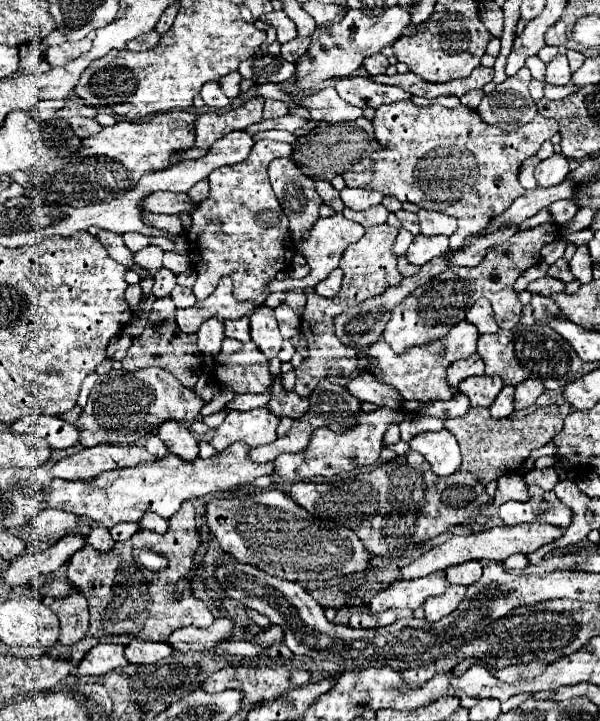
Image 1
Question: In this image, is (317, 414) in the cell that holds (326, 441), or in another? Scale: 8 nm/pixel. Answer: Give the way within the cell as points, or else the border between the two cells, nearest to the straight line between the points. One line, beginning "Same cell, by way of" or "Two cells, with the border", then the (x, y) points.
Two cells, with the border (301, 452), (305, 451), (305, 448), (310, 444), (313, 432), (316, 432), (317, 428), (327, 427), (331, 428), (333, 432), (346, 432), (351, 428)

